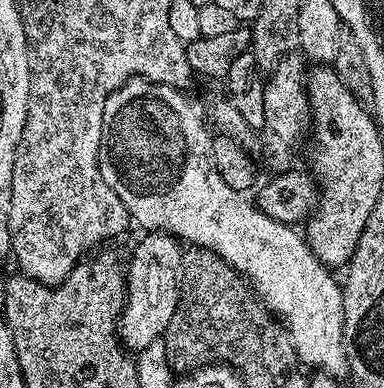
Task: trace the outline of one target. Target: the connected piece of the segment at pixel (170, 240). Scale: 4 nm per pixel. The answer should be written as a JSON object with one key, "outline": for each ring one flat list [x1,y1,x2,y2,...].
{"outline":[[150,230,134,248,134,257,129,257,126,269,126,305,122,307,122,318,118,335,131,353,142,352,152,342,163,339,172,314,176,314,180,273,184,248,168,232]]}

